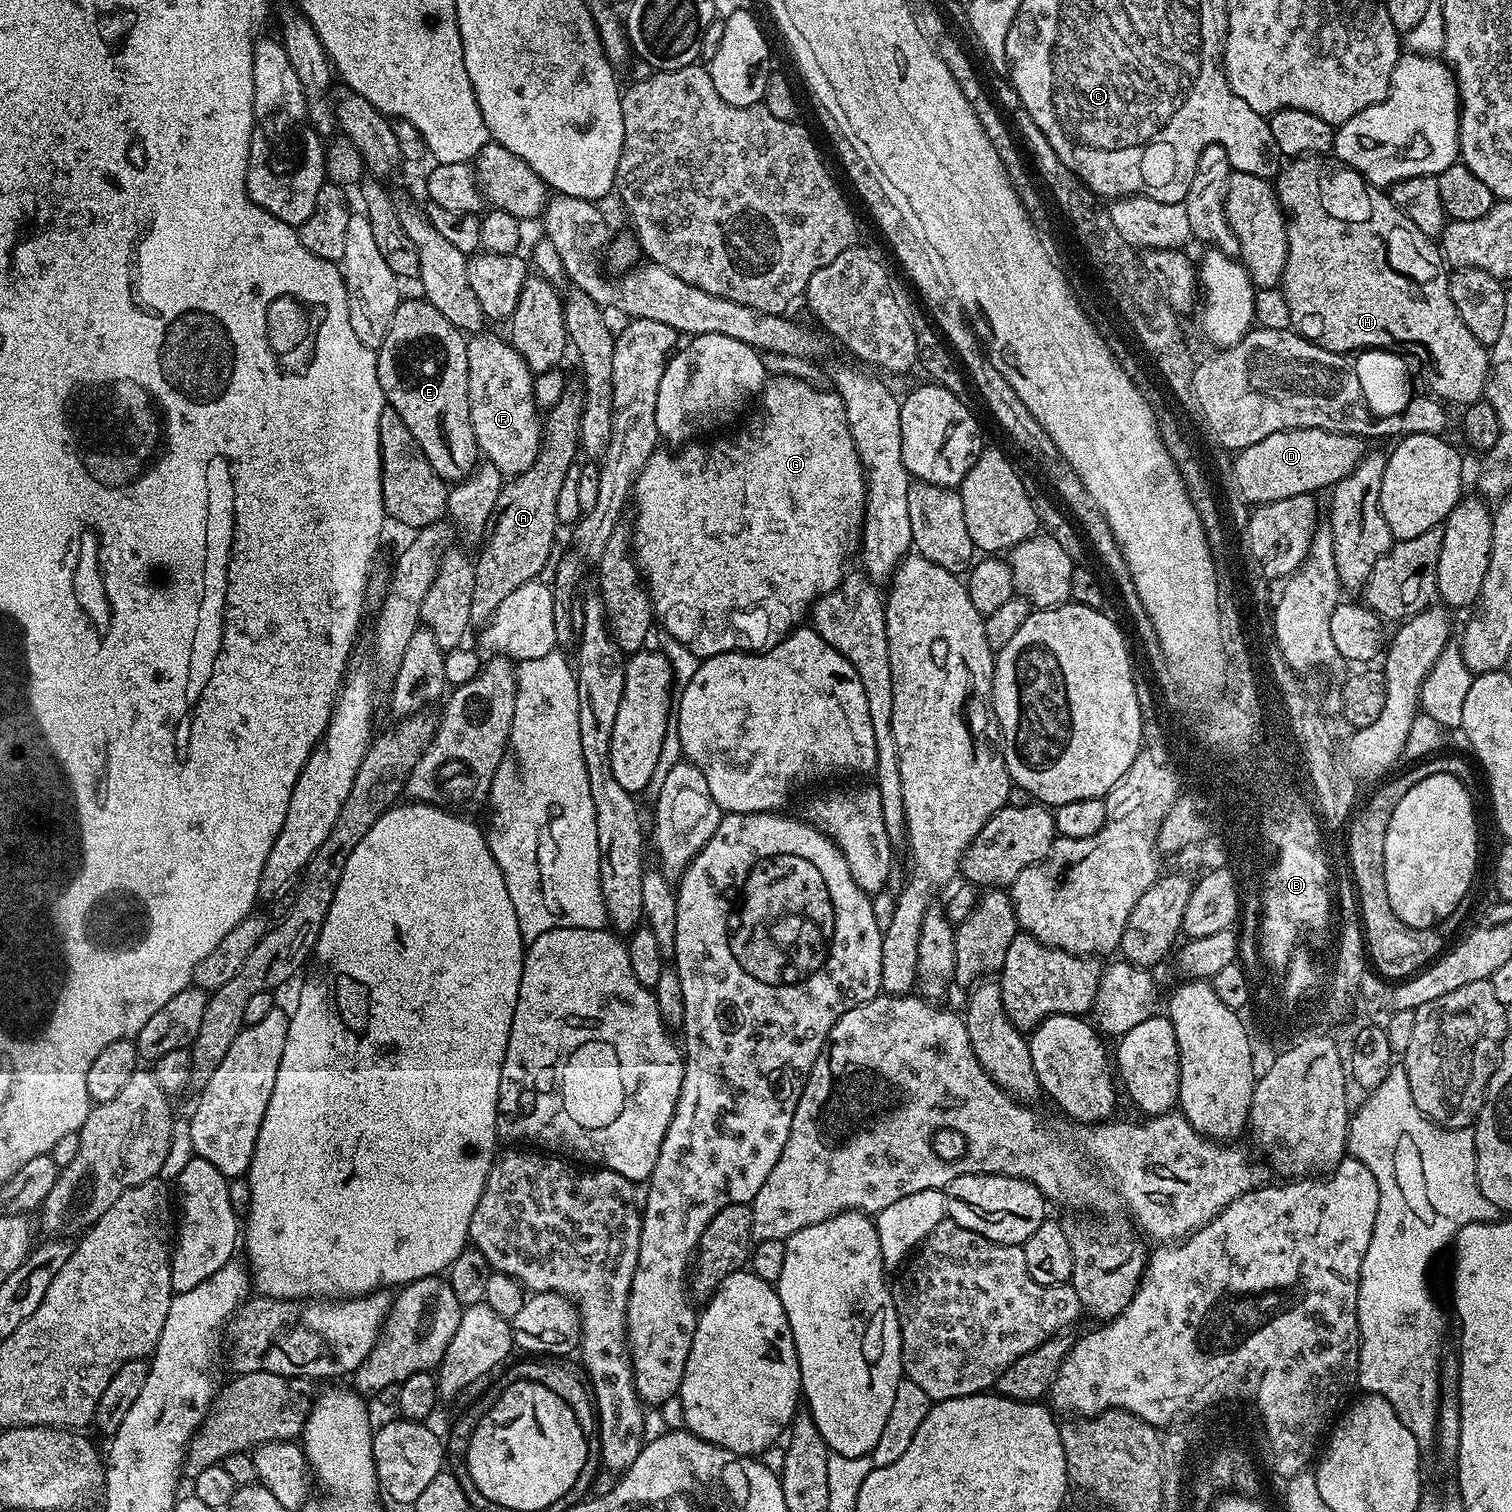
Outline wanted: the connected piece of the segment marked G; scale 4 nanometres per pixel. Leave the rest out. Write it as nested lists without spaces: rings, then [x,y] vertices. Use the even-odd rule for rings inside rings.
[[[776,376],[765,383],[762,391],[759,393],[758,401],[760,400],[760,416],[756,416],[749,422],[748,428],[744,428],[741,432],[733,434],[729,440],[712,440],[709,444],[688,444],[681,450],[677,456],[671,456],[670,453],[664,450],[657,450],[657,452],[650,457],[646,462],[646,466],[636,476],[636,483],[632,485],[631,495],[634,497],[634,508],[636,504],[636,524],[634,523],[634,531],[632,534],[632,543],[634,545],[634,559],[636,567],[640,569],[641,577],[648,589],[648,596],[652,599],[652,610],[655,619],[665,628],[667,635],[676,639],[682,646],[692,651],[696,657],[707,658],[710,656],[717,656],[723,652],[737,651],[738,644],[736,644],[736,635],[739,634],[740,628],[744,628],[748,624],[748,619],[753,616],[758,623],[764,624],[767,620],[780,620],[789,612],[790,615],[796,616],[799,612],[807,613],[812,605],[816,603],[820,597],[833,592],[834,589],[843,582],[846,569],[849,567],[848,555],[851,552],[855,553],[858,548],[858,541],[862,536],[862,525],[864,523],[864,468],[860,464],[860,455],[854,446],[854,438],[850,432],[848,419],[846,418],[846,406],[842,402],[842,398],[834,390],[823,392],[820,388],[815,388],[812,384],[807,384],[804,380],[799,380],[796,376]]]

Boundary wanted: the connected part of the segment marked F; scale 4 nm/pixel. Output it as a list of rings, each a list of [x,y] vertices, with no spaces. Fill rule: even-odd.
[[[489,330],[473,335],[468,342],[468,393],[470,394],[470,422],[474,426],[474,438],[479,455],[493,464],[508,478],[515,478],[534,462],[540,453],[542,439],[542,412],[538,407],[534,373],[518,350],[507,339],[495,336]]]

